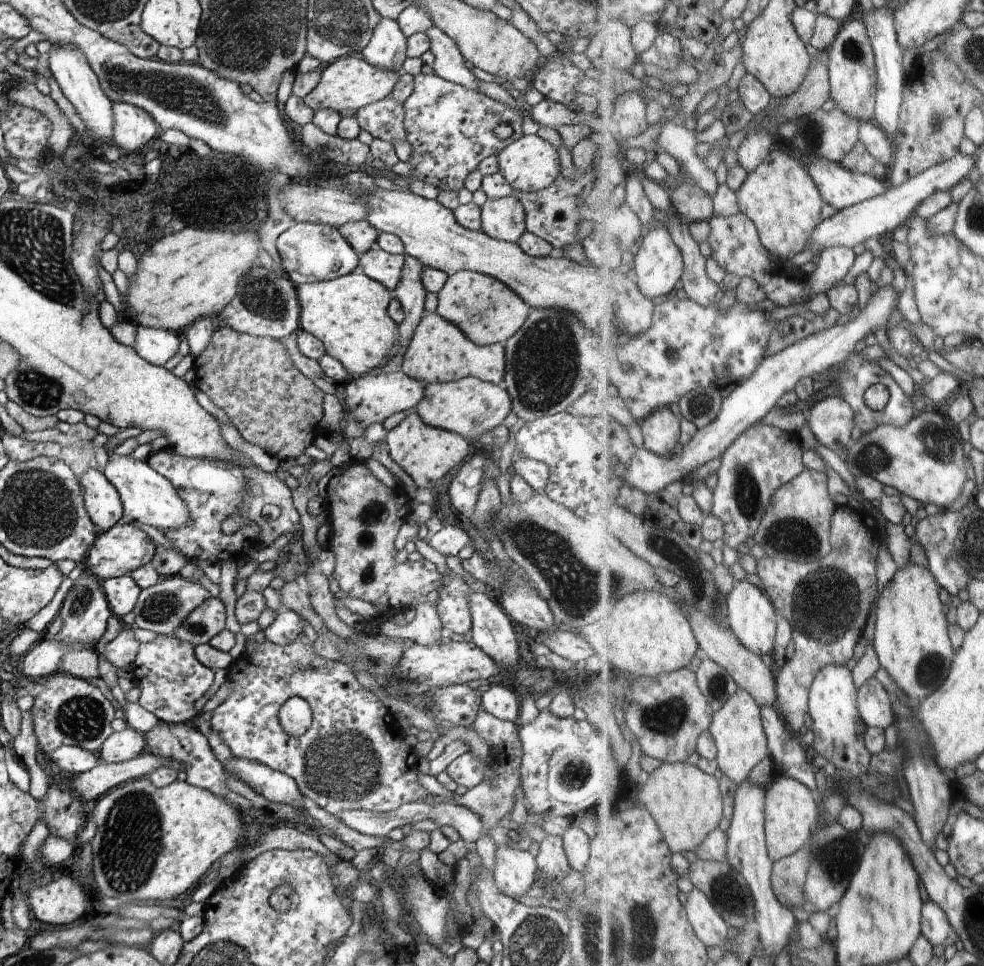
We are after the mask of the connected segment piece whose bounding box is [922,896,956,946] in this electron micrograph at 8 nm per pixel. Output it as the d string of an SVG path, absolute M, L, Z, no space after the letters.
M927 896L922 912L924 912L922 933L929 936L930 940L934 941L934 945L945 946L944 942L956 932L946 910Z

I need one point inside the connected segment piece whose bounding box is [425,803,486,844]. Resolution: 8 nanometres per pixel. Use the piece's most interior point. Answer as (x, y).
(467, 823)

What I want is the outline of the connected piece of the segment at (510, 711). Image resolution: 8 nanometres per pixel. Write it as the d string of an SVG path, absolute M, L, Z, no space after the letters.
M500 682L491 683L488 690L482 693L481 706L486 712L502 720L517 722L520 697L511 685Z

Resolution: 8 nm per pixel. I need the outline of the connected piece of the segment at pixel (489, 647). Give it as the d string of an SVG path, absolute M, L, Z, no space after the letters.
M490 593L467 595L473 620L473 643L493 658L498 669L514 667L521 660L517 635L498 598Z

